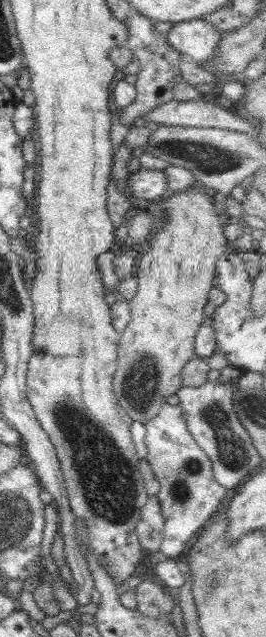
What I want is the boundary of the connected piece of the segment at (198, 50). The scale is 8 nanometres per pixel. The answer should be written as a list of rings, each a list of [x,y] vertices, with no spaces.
[[[201,19],[175,24],[166,37],[177,52],[191,57],[199,65],[214,62],[219,43],[223,39],[219,29]]]

